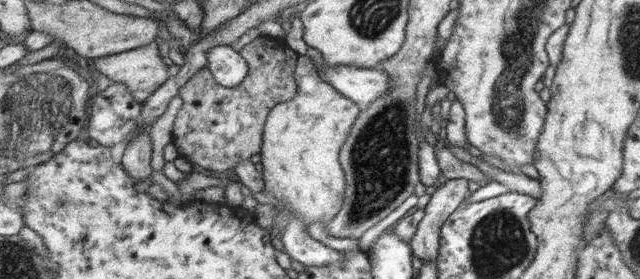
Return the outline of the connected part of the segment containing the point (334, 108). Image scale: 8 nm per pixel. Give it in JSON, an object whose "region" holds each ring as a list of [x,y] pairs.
{"region":[[[301,55],[295,76],[299,85],[297,95],[273,107],[271,114],[268,115],[267,126],[264,128],[264,145],[260,153],[264,169],[262,173],[264,191],[257,197],[257,202],[262,205],[273,205],[279,212],[275,219],[276,225],[273,230],[269,230],[269,235],[282,234],[284,228],[288,226],[288,216],[290,216],[288,212],[300,214],[306,224],[305,230],[309,230],[309,226],[317,221],[323,221],[327,226],[335,219],[344,205],[346,190],[345,174],[340,164],[341,148],[349,135],[349,130],[361,113],[361,106],[317,74],[309,56]]]}

